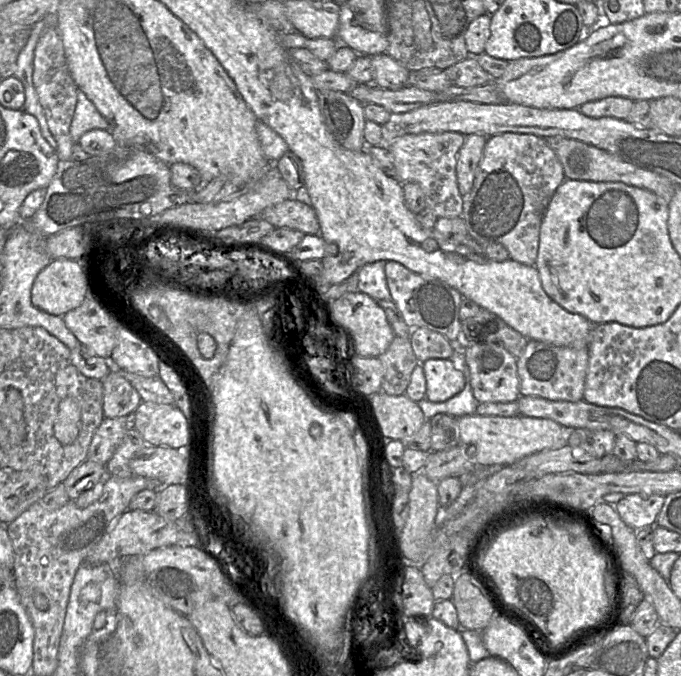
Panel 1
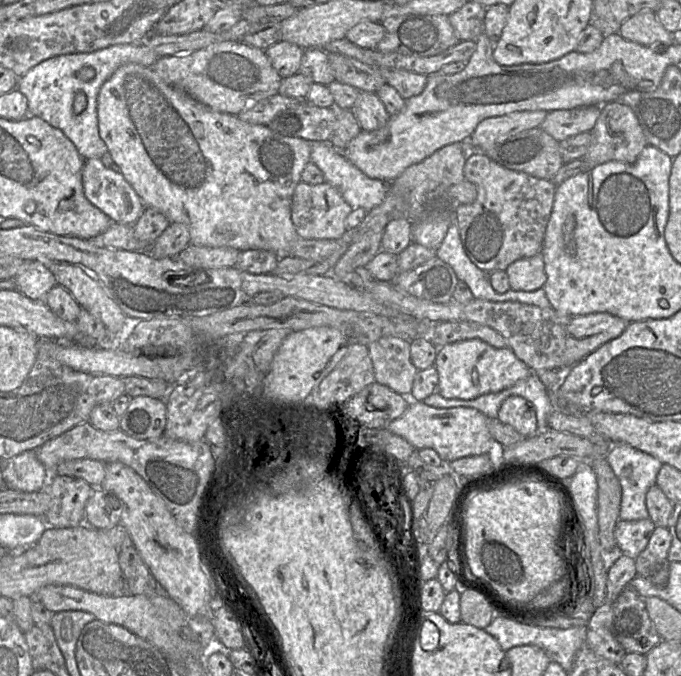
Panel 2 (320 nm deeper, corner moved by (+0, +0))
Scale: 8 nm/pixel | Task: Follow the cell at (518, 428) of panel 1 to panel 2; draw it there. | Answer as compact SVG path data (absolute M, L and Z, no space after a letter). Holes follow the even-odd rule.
M410 401L406 412L393 420L386 429L407 440L416 450L432 448L444 462L452 462L495 449L495 439L489 432L488 421L488 417L474 408L434 408L423 401Z

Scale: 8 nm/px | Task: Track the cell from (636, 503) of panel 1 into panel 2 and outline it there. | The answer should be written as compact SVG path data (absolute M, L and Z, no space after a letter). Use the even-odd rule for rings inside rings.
M650 518L625 521L618 520L615 527L615 540L620 552L636 559L646 548L656 525Z

